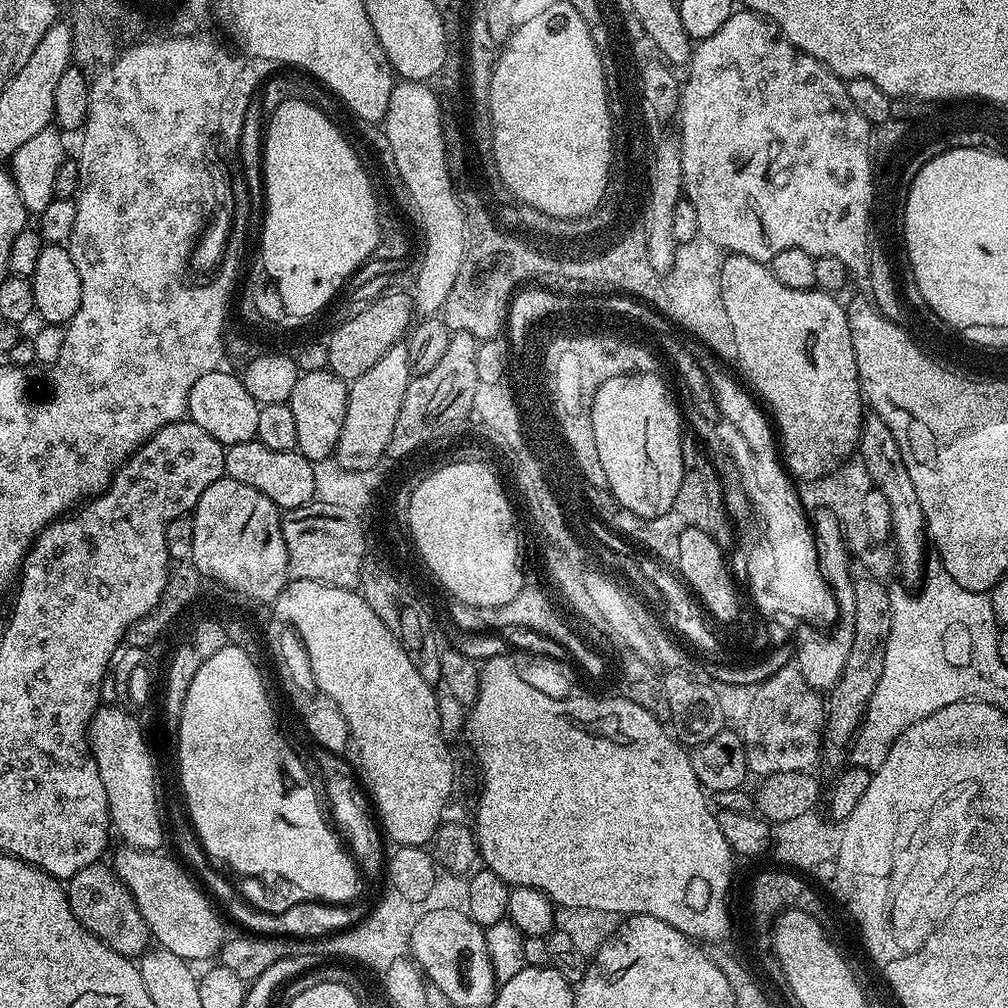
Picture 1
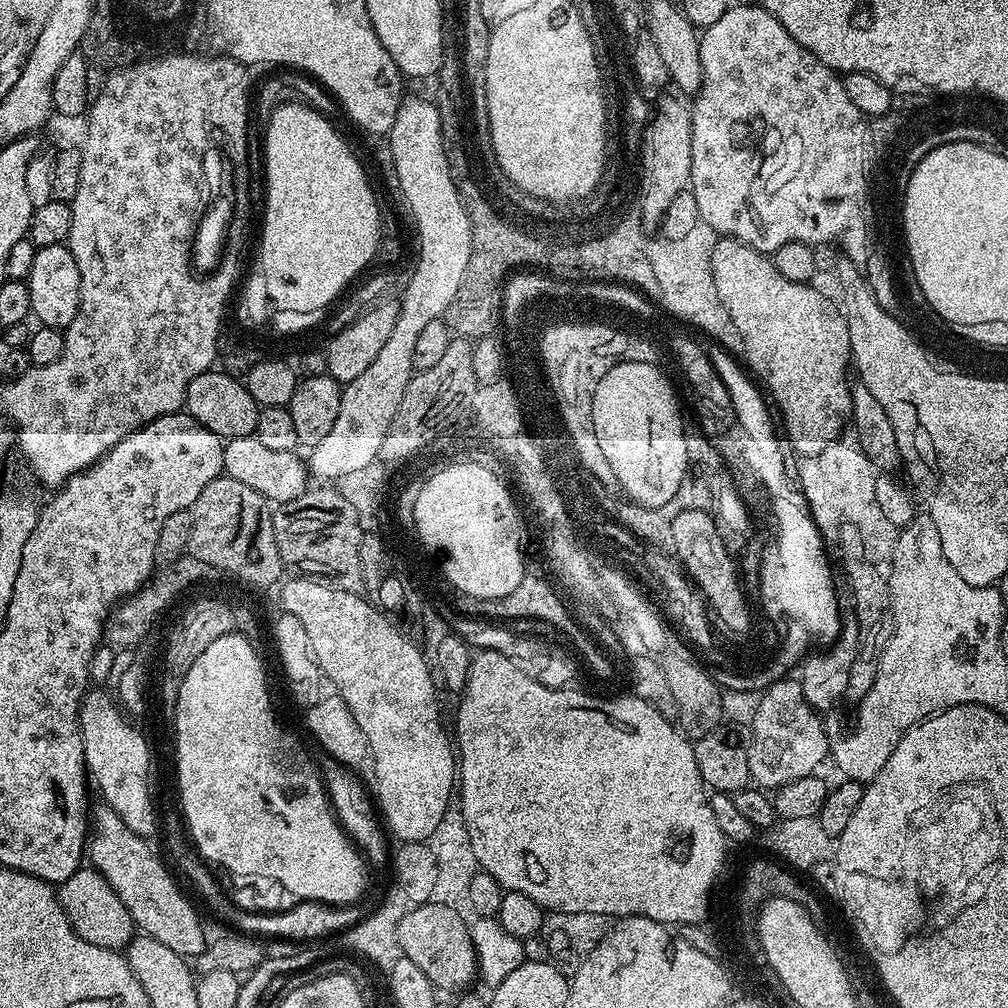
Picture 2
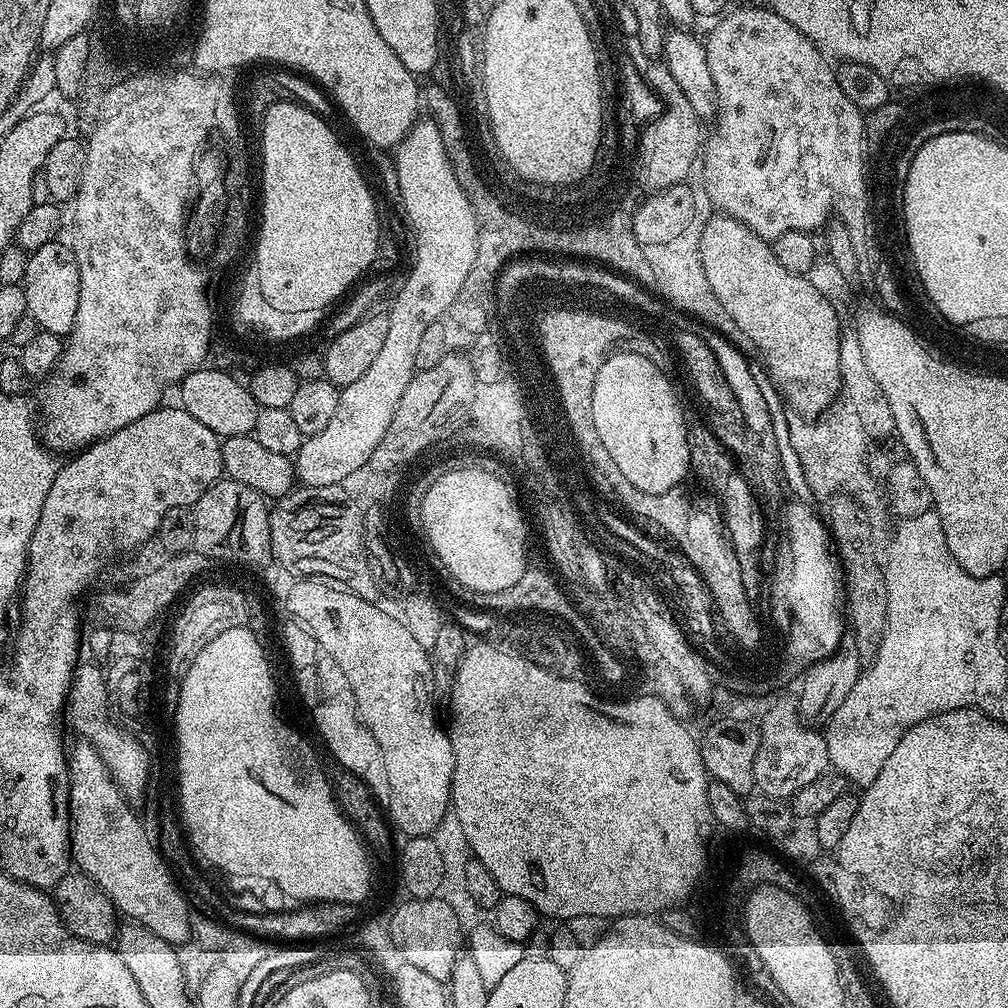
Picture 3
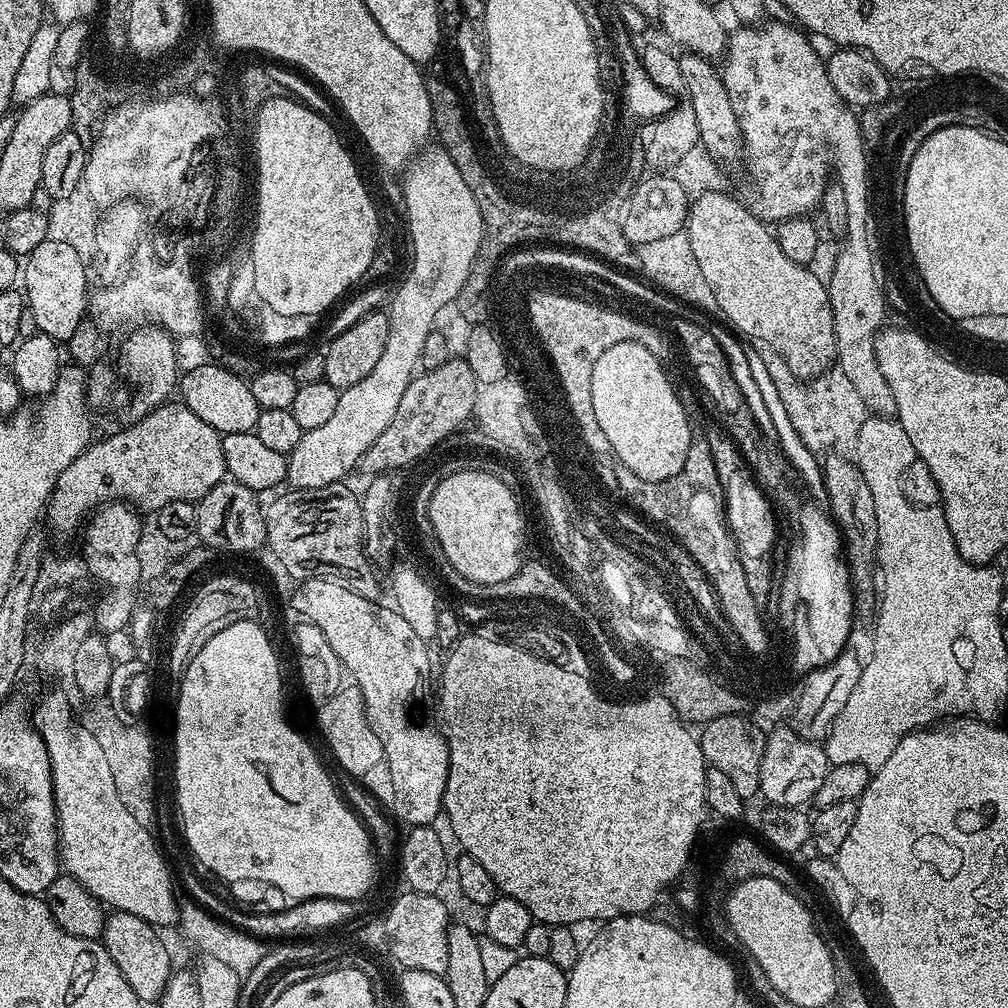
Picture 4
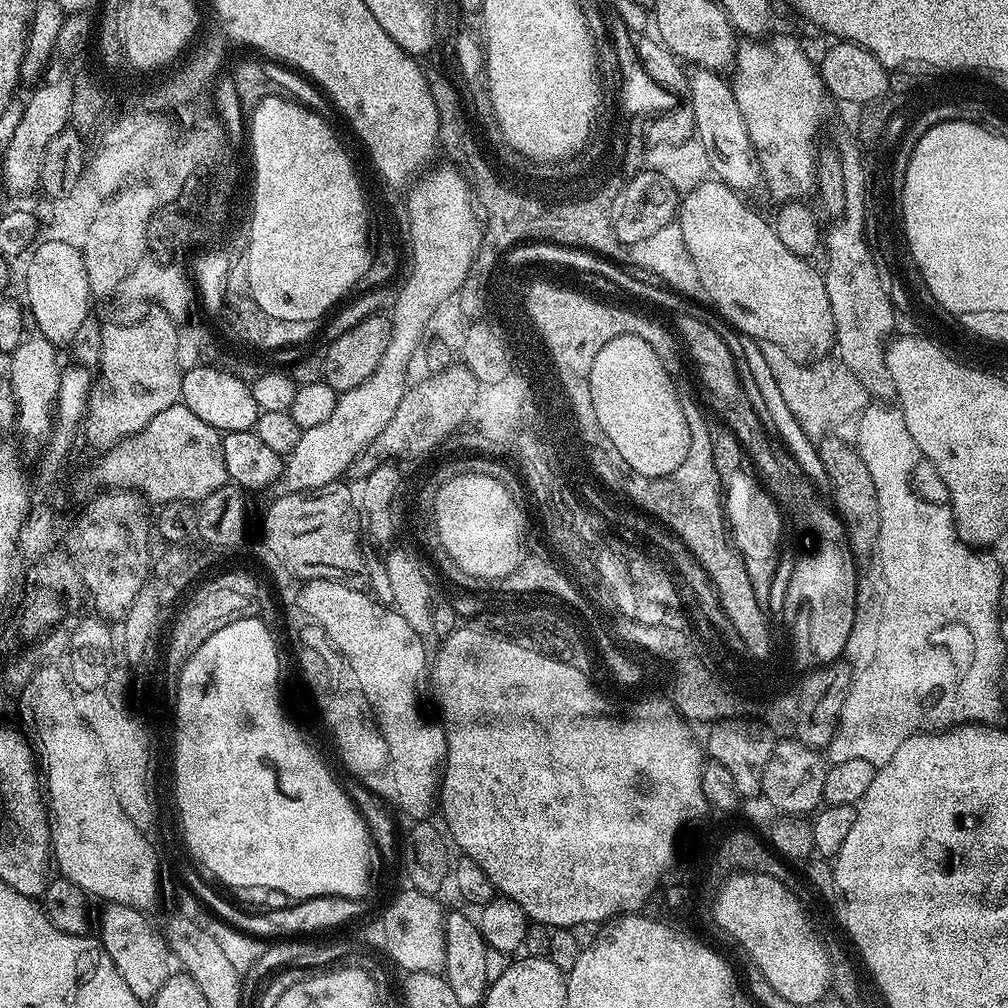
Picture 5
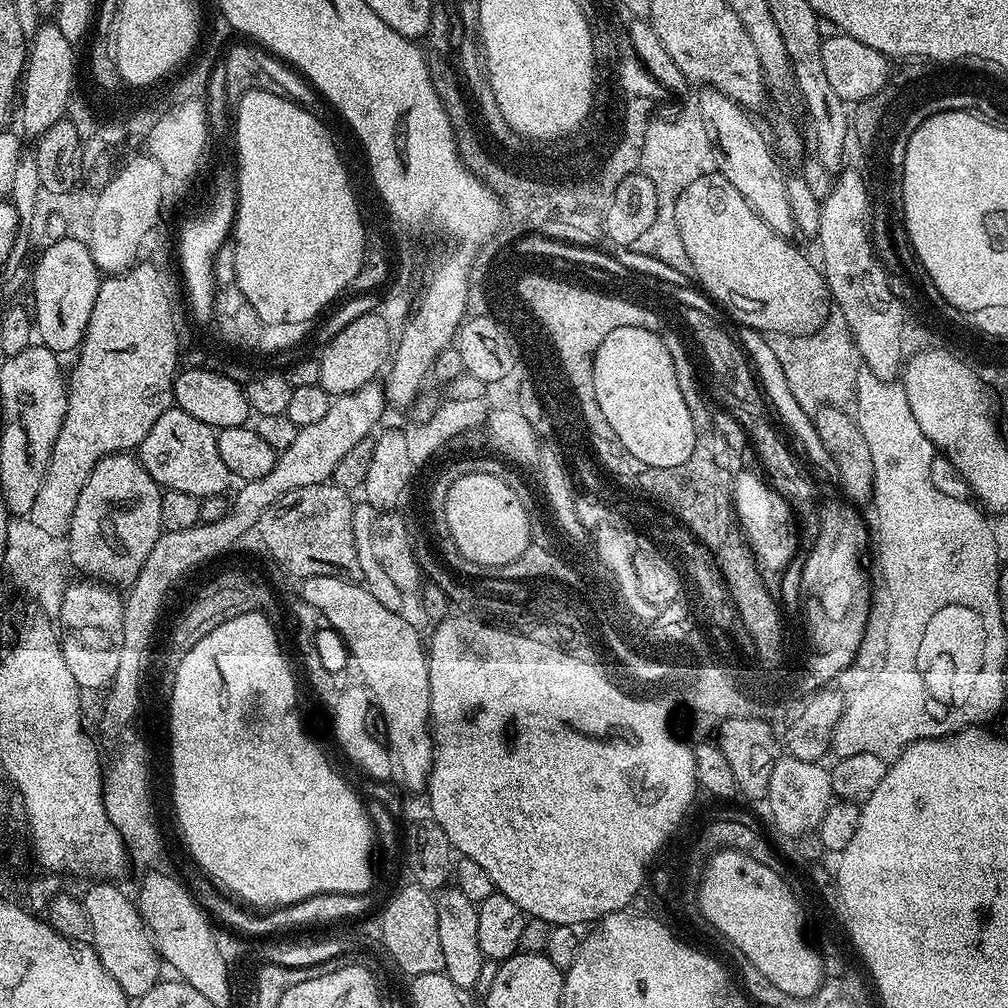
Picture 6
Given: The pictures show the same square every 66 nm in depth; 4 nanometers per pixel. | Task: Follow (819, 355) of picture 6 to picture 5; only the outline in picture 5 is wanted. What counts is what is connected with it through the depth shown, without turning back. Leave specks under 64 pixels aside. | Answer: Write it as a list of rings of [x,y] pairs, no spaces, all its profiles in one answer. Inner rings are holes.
[[[792,358],[787,362],[791,369],[790,372],[786,365],[777,363],[774,367],[774,378],[777,379],[778,386],[781,387],[782,394],[787,398],[786,406],[791,410],[794,416],[800,416],[797,421],[802,426],[802,430],[810,438],[810,442],[816,448],[820,448],[821,440],[829,439],[839,435],[840,426],[849,426],[859,421],[861,412],[868,407],[870,397],[868,392],[862,386],[862,382],[854,375],[839,358],[816,358],[808,363]],[[806,375],[812,392],[810,400],[795,400],[802,398],[806,394]],[[828,392],[836,392],[836,396],[840,396],[840,400],[836,400],[836,404],[828,404]]]

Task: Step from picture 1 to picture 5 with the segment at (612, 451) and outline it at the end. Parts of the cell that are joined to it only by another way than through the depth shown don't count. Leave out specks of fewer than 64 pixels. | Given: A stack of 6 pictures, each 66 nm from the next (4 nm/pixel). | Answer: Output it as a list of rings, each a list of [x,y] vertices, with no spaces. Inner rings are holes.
[[[619,336],[598,350],[598,358],[594,358],[594,366],[590,370],[590,397],[594,398],[594,409],[602,430],[606,430],[607,437],[618,448],[618,454],[622,454],[634,470],[650,477],[668,475],[677,470],[685,461],[690,447],[690,431],[679,405],[674,377],[664,369],[655,350],[642,337]]]

